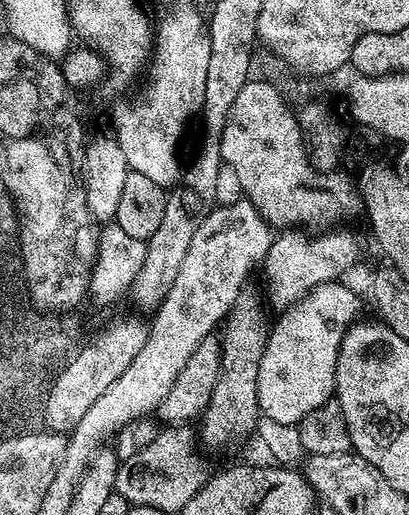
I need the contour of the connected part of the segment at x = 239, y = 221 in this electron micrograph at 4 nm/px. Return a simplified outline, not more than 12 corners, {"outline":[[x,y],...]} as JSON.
{"outline":[[242,200],[197,226],[145,346],[67,436],[70,498],[227,319],[273,239]]}

